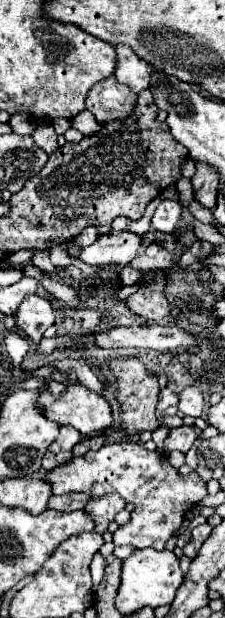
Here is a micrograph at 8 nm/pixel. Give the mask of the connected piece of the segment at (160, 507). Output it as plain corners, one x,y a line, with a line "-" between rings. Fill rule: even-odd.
136,442
102,446
96,452
84,454
64,466
58,466
48,474
46,480
52,484
54,494
84,492
88,496
98,496
118,492
126,502
132,502
134,510
130,520
112,534
112,542
116,546
128,544
134,548
162,550
166,542
174,536
174,532
182,526
184,514
208,496
206,482
196,472
190,472
184,478
178,474
176,468
170,466
164,454
156,450
150,452

